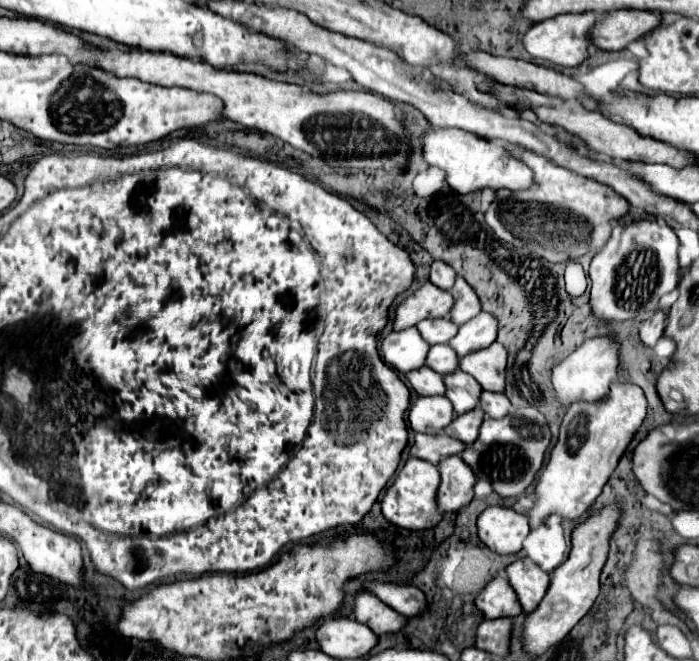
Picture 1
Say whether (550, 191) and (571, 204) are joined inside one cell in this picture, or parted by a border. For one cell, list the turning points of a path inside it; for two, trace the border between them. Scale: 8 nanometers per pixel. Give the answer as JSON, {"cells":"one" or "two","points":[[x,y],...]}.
{"cells":"one","points":[[560,201]]}

